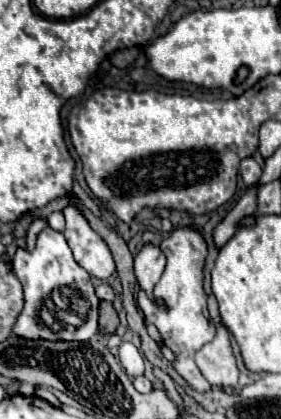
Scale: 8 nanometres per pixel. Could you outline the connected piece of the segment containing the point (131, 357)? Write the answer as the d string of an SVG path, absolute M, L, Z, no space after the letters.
M123 342L123 344L119 346L119 360L121 360L125 372L127 372L131 378L143 374L143 356L141 356L141 352L139 352L133 344Z

